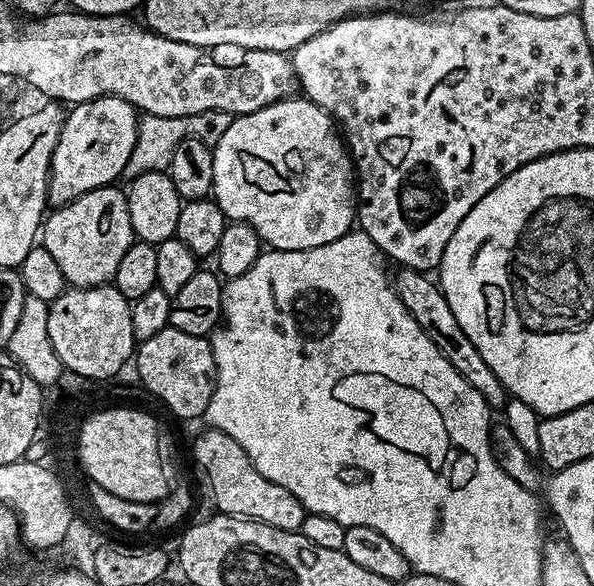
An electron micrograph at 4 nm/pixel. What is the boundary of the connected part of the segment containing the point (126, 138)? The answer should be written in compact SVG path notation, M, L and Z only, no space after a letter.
M104 95L99 99L88 100L87 103L73 104L63 118L60 137L56 141L50 161L49 202L54 205L65 205L92 189L111 186L118 181L114 179L121 180L125 166L128 165L129 157L132 156L136 145L139 120L140 115L135 106L121 99L120 96Z

